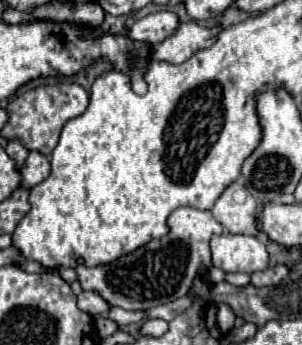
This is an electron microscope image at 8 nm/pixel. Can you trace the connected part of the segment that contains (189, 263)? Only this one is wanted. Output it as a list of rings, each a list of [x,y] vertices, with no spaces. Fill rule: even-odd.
[[[179,207],[171,213],[169,227],[171,231],[165,237],[153,239],[151,243],[113,263],[99,265],[93,269],[79,263],[77,275],[81,287],[85,291],[99,293],[109,305],[129,311],[147,311],[155,305],[163,305],[167,301],[183,297],[183,293],[191,289],[191,283],[199,275],[199,271],[211,267],[209,239],[213,235],[221,235],[223,225],[211,215],[211,211]]]

